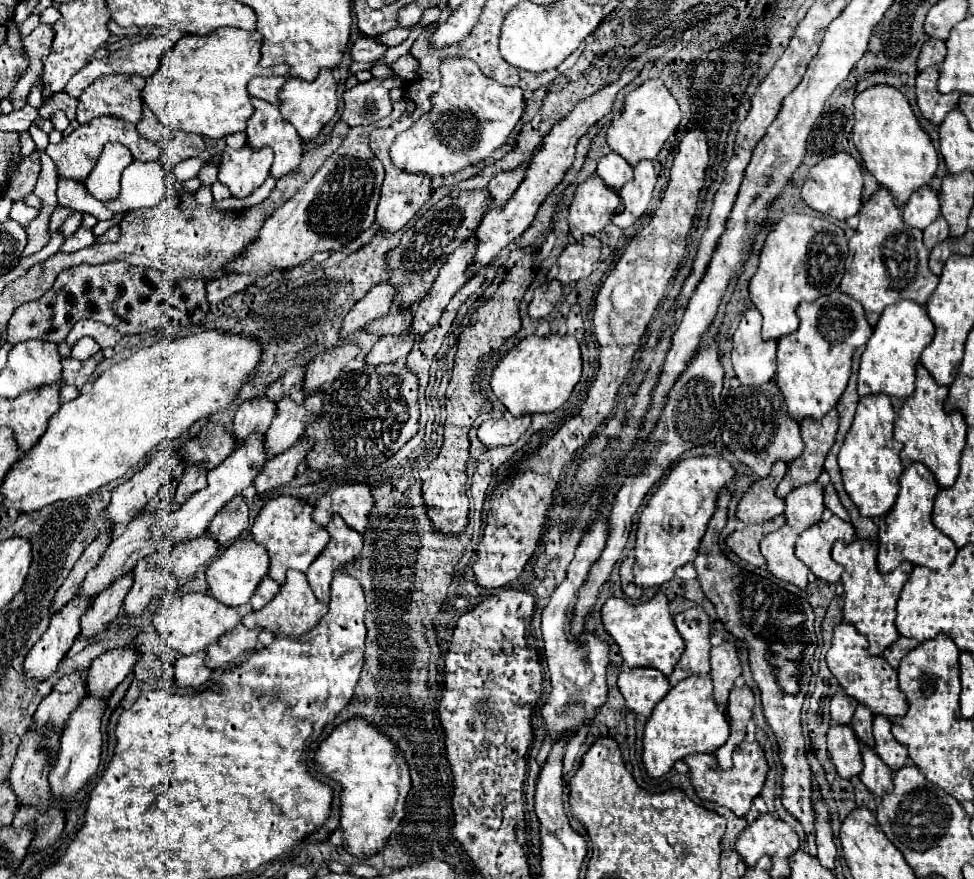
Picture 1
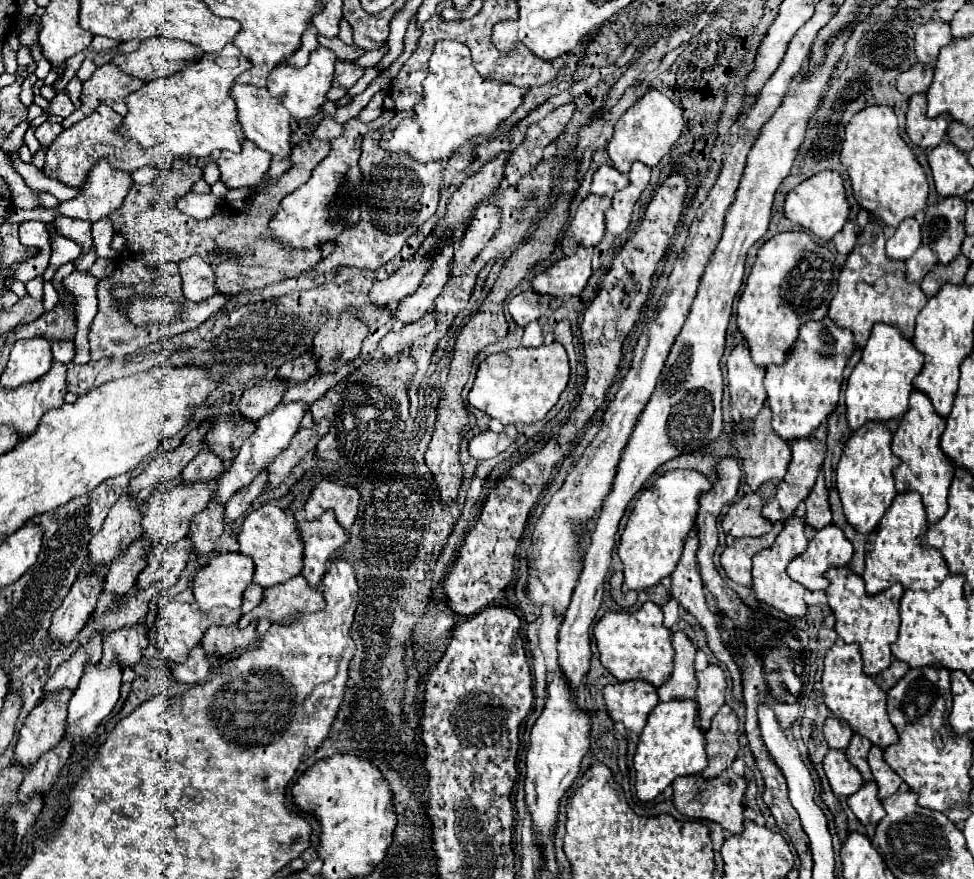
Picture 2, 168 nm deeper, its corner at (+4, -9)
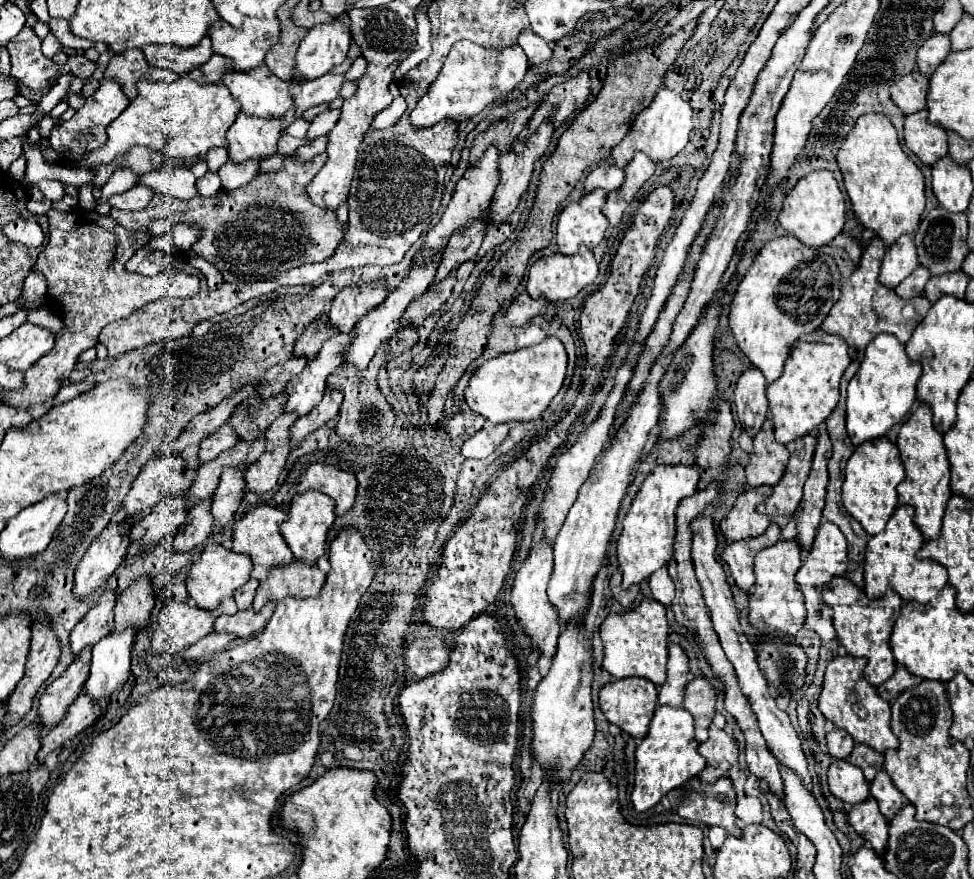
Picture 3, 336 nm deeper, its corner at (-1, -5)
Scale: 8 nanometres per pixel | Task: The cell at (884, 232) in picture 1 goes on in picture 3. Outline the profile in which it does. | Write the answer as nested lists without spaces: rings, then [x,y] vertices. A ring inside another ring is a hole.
[[[875,236],[871,244],[863,250],[859,266],[849,276],[847,284],[841,288],[841,298],[831,308],[829,316],[823,322],[823,330],[839,334],[849,344],[849,354],[853,360],[863,360],[863,352],[867,344],[881,332],[895,334],[901,342],[907,342],[915,330],[915,326],[925,318],[927,310],[931,308],[931,302],[925,296],[915,296],[911,300],[905,300],[895,294],[893,288],[879,282],[879,266],[885,254],[885,242]]]

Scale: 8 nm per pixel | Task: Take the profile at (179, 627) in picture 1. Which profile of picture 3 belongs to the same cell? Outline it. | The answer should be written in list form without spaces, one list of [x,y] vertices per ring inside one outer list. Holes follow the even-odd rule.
[[[232,598],[232,605],[224,610],[219,606],[215,610],[201,610],[189,602],[169,602],[159,612],[157,628],[153,634],[153,648],[161,654],[179,654],[191,644],[199,642],[203,636],[213,632],[213,622],[217,616],[238,611]]]

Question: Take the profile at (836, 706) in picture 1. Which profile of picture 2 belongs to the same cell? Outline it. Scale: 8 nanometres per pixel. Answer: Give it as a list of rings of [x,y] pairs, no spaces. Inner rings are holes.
[[[830,716],[824,722],[824,738],[826,738],[830,748],[834,748],[834,750],[846,750],[848,744],[850,744],[850,738],[852,738],[852,730],[842,720]]]

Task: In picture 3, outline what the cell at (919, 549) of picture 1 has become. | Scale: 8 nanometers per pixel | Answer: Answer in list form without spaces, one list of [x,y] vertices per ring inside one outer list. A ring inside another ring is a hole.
[[[901,504],[893,512],[885,526],[885,532],[873,536],[865,552],[865,594],[869,598],[881,598],[887,590],[895,590],[905,602],[915,600],[925,604],[933,600],[947,584],[947,568],[935,560],[919,560],[917,550],[923,544],[923,534],[913,522],[915,508]]]

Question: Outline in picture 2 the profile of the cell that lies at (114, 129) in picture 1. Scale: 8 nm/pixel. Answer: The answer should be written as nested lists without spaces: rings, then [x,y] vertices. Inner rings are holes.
[[[100,104],[88,118],[76,122],[70,128],[64,128],[56,136],[56,140],[50,144],[50,148],[46,150],[44,174],[60,180],[66,186],[80,188],[80,184],[84,184],[88,172],[92,170],[92,164],[96,164],[96,160],[100,160],[100,156],[104,156],[114,168],[120,168],[122,172],[128,172],[128,174],[132,174],[134,170],[138,170],[142,166],[154,166],[154,168],[162,168],[162,170],[172,168],[174,156],[170,156],[164,146],[158,144],[149,148],[142,148],[134,140],[116,136],[112,130],[116,130],[120,122],[122,122],[120,114],[116,114],[106,104]]]

